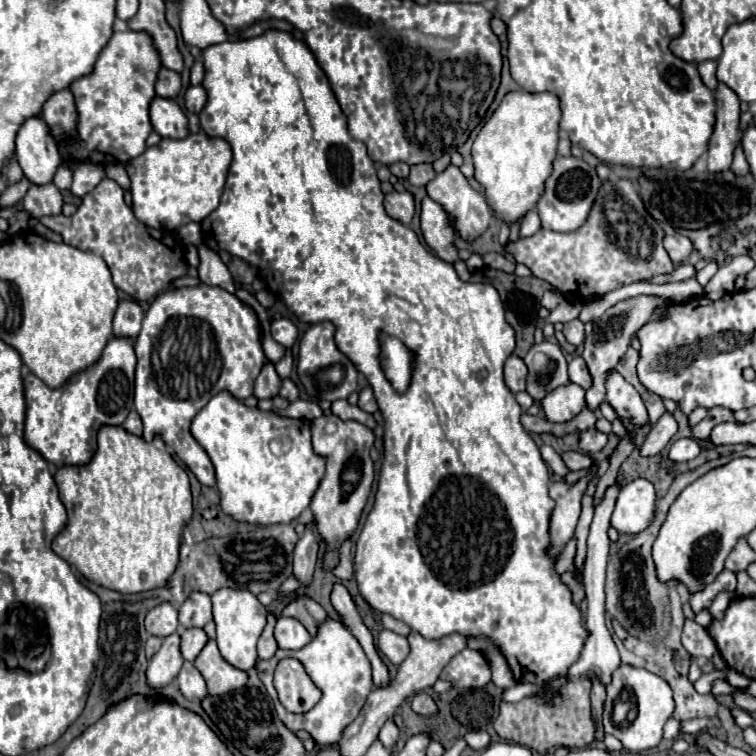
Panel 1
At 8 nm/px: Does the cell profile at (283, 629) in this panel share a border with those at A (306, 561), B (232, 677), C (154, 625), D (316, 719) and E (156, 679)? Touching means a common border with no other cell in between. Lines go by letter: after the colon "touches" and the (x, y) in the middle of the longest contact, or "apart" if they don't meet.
A: apart
B: apart
C: apart
D: touches (294, 650)
E: apart

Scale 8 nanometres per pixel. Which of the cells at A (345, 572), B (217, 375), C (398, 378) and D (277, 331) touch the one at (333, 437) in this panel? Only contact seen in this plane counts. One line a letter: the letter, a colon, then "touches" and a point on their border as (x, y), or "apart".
A: touches (339, 550)
B: apart
C: apart
D: apart

